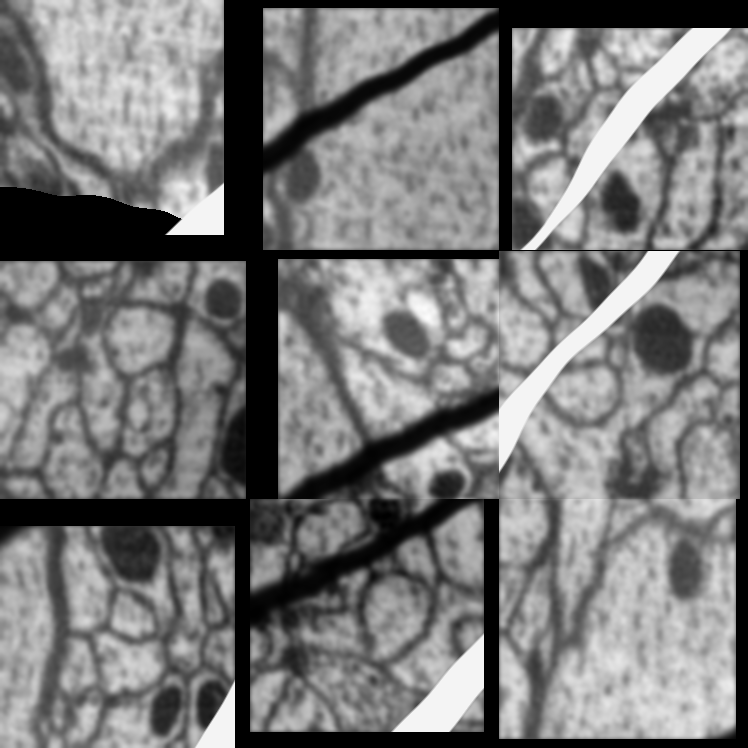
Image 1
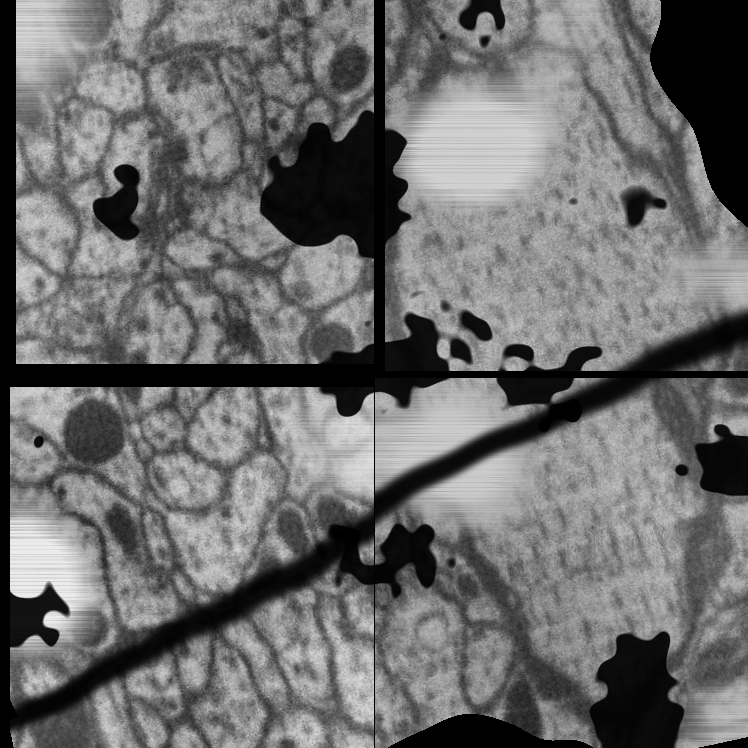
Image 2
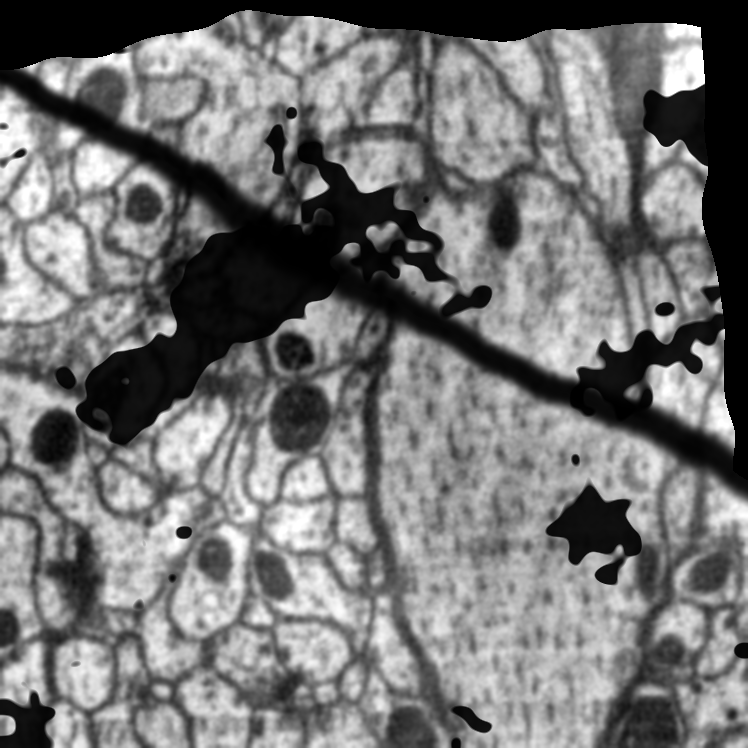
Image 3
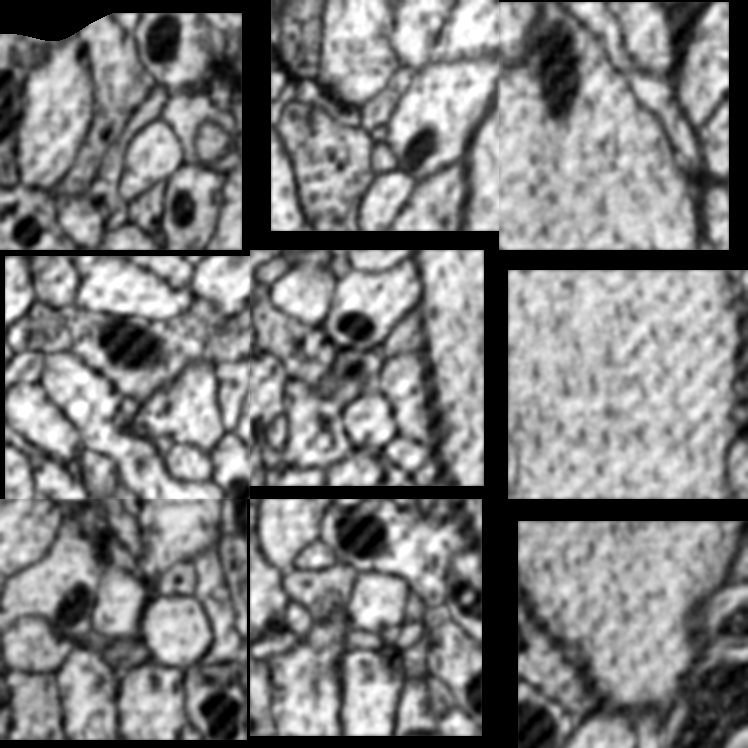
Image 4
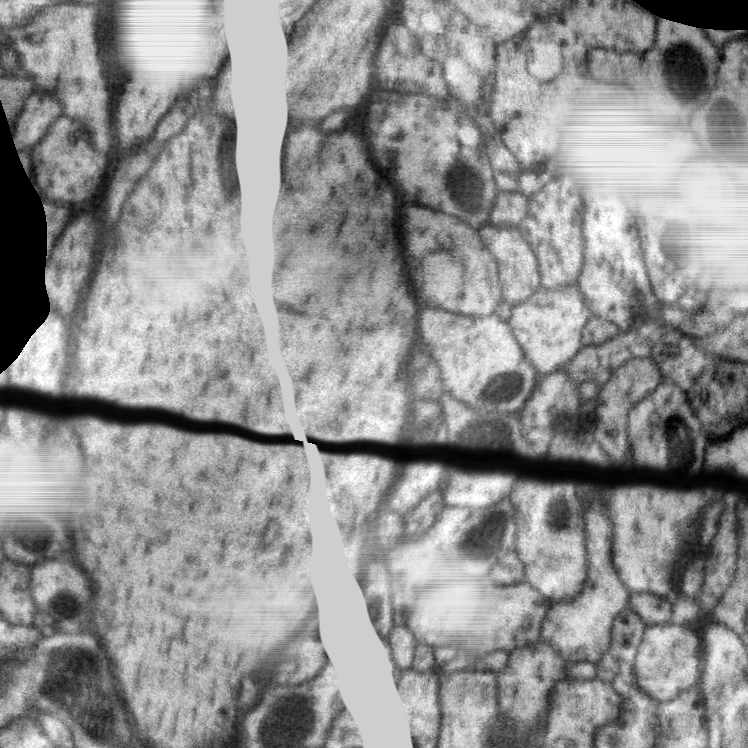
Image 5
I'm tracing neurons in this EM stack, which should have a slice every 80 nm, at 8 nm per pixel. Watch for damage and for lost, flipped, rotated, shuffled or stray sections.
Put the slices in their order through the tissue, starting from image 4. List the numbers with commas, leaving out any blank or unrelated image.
4, 5, 3, 1, 2

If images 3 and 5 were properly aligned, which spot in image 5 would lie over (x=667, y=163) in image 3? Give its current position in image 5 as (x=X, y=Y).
(x=82, y=119)

